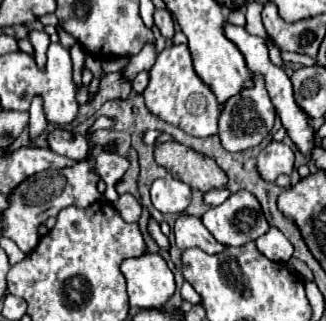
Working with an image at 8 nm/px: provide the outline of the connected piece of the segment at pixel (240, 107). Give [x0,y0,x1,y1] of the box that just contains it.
[218,75,276,151]

